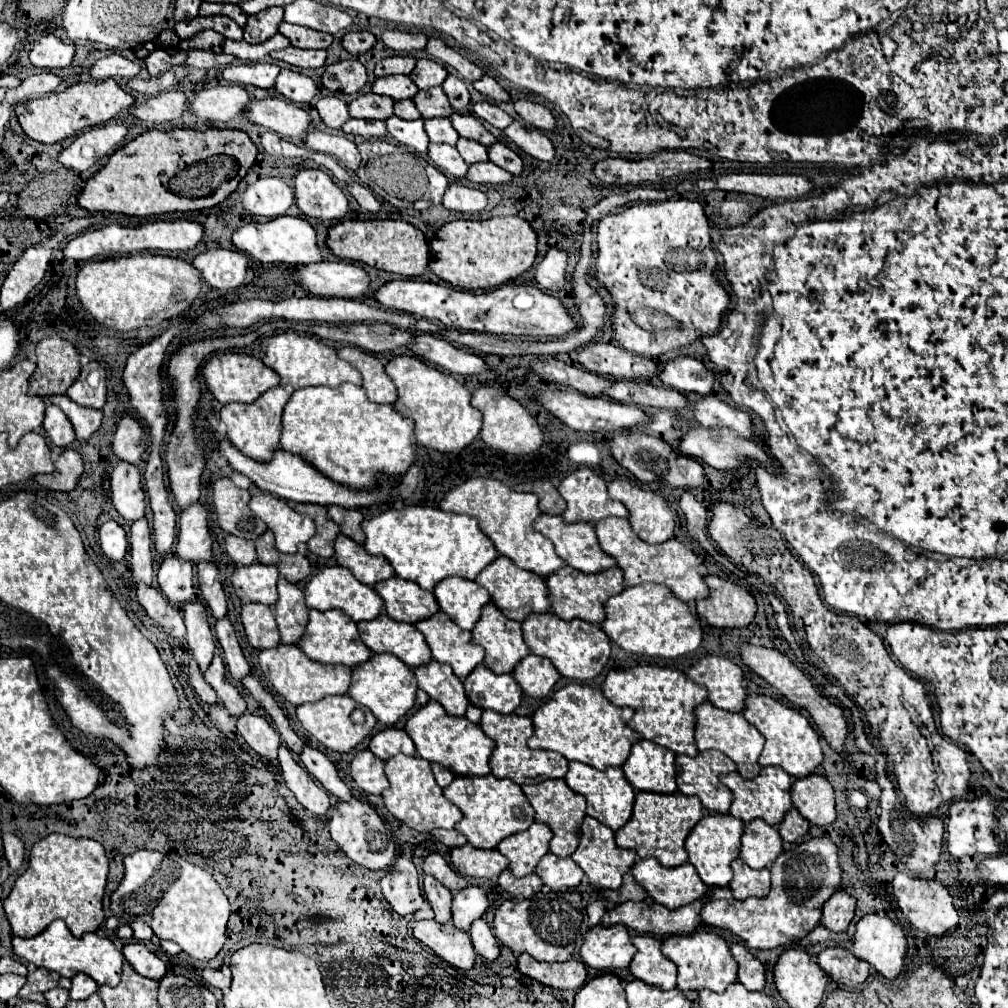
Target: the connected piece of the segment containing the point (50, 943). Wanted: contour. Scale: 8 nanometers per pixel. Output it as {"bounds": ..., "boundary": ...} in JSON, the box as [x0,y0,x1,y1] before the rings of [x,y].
{"bounds":[12,920,124,986],"boundary":[[[54,920],[44,932],[40,932],[34,938],[12,936],[12,950],[18,958],[24,958],[36,964],[38,968],[54,970],[66,978],[72,978],[78,972],[86,972],[98,984],[108,984],[108,986],[116,986],[120,982],[122,964],[124,964],[124,954],[114,946],[112,940],[108,940],[106,936],[98,938],[94,932],[84,934],[82,938],[74,938],[68,926],[64,924],[64,920]]]}

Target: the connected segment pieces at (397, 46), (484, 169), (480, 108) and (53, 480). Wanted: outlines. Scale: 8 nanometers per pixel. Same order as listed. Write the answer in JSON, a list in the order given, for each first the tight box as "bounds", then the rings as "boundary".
[{"bounds":[382,30,428,52],"boundary":[[[386,30],[382,34],[382,42],[394,52],[410,52],[410,50],[424,50],[428,36],[422,32],[412,34],[412,32],[400,32],[400,30]]]},{"bounds":[466,162,514,184],"boundary":[[[480,162],[468,168],[466,178],[474,184],[508,184],[514,176],[492,162]]]},{"bounds":[472,102,512,130],"boundary":[[[478,102],[478,104],[472,106],[472,110],[474,110],[474,114],[476,114],[478,118],[486,120],[486,122],[492,124],[494,128],[504,130],[506,126],[512,124],[512,118],[510,118],[502,108],[498,108],[498,106],[492,104],[492,102]]]},{"bounds":[34,448,84,490],"boundary":[[[66,448],[56,460],[56,470],[52,474],[38,474],[34,476],[38,484],[42,484],[48,490],[72,490],[78,482],[78,476],[84,470],[82,458],[74,448]]]}]

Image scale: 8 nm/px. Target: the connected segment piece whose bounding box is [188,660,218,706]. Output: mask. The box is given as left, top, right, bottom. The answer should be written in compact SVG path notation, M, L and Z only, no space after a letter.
M194 660L190 662L188 676L190 676L190 684L192 684L192 688L196 690L196 694L198 694L206 704L210 704L210 706L218 704L218 696L216 696L216 692L214 692L212 686L204 680L204 676L202 676L202 672L198 670L198 664L196 664Z

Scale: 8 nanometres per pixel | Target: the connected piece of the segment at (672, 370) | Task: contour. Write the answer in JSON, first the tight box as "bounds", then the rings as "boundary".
{"bounds":[660,356,716,396],"boundary":[[[678,356],[678,358],[664,364],[660,380],[666,386],[676,388],[678,392],[684,392],[684,394],[694,392],[694,394],[700,394],[700,396],[710,396],[714,392],[716,374],[710,372],[696,358]]]}

